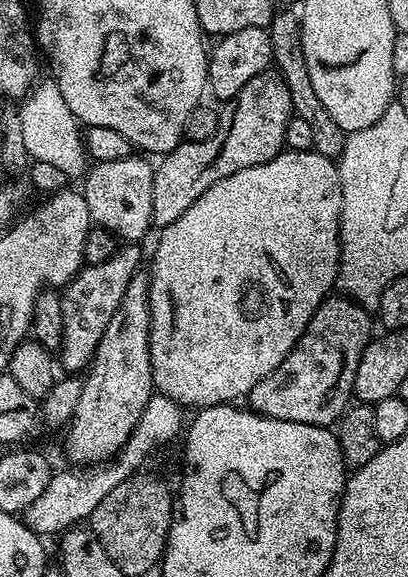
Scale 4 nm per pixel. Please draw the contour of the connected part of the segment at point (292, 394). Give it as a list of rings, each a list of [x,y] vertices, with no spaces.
[[[336,296],[324,298],[290,355],[286,355],[266,379],[254,383],[246,398],[247,408],[252,412],[270,419],[325,427],[335,426],[344,416],[353,396],[352,384],[354,371],[358,371],[358,359],[362,359],[362,351],[374,336],[374,317],[351,297]]]

